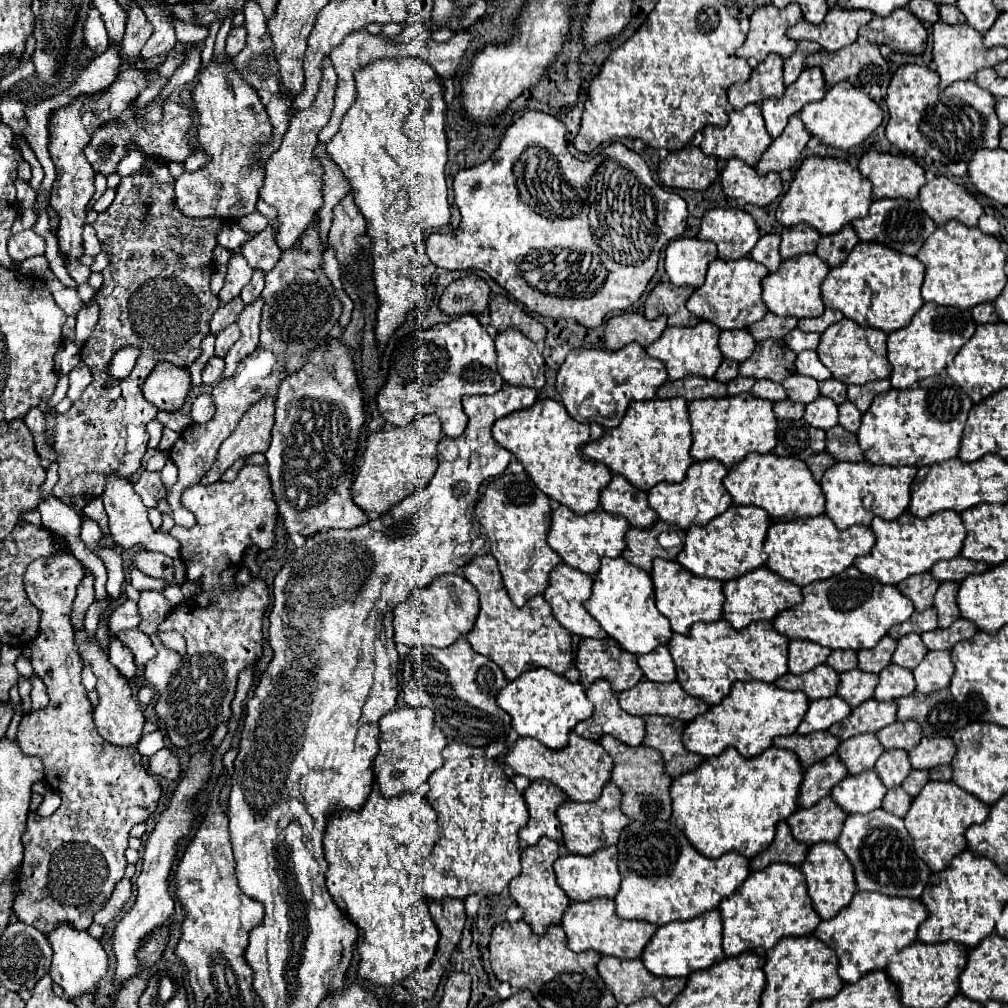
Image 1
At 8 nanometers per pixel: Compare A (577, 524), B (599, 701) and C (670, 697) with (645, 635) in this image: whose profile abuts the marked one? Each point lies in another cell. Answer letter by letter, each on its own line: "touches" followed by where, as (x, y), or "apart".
A: touches (602, 558)
B: apart
C: apart

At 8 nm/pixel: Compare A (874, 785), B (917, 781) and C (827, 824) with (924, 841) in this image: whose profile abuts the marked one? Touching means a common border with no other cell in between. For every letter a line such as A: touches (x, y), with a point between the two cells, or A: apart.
A: apart
B: touches (922, 788)
C: apart

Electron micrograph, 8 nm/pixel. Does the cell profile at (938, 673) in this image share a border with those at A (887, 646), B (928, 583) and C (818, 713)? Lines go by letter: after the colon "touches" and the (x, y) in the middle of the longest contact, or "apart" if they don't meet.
A: apart
B: apart
C: apart

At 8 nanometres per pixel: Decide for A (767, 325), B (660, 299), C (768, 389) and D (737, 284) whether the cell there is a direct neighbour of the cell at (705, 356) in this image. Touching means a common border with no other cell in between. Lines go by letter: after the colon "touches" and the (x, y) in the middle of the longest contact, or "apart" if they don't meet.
A: apart
B: touches (684, 326)
C: apart
D: touches (712, 322)

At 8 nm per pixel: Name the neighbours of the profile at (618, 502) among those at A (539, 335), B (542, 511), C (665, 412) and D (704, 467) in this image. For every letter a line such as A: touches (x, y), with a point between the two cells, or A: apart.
A: apart
B: apart
C: touches (630, 482)
D: touches (651, 506)

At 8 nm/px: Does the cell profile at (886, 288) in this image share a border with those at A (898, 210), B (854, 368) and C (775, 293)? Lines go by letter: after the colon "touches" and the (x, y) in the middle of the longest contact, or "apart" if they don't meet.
A: touches (888, 247)
B: touches (865, 326)
C: touches (820, 288)

